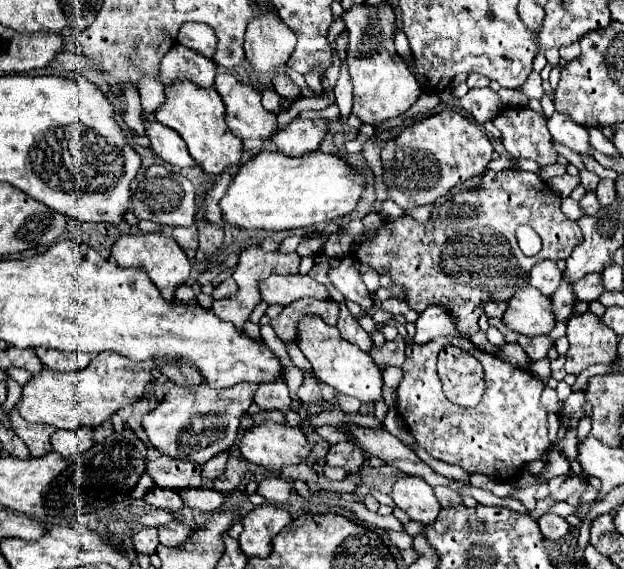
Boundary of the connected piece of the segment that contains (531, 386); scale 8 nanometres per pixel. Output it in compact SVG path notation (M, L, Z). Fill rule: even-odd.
M445 338L431 340L429 344L415 344L413 354L403 364L403 382L397 388L395 410L433 458L461 466L467 472L481 472L491 478L513 478L519 468L535 458L543 458L551 448L547 436L547 410L539 402L543 384L527 370L511 366L497 356L481 352L485 372L485 396L481 402L467 410L451 404L437 376L437 354L449 342Z

